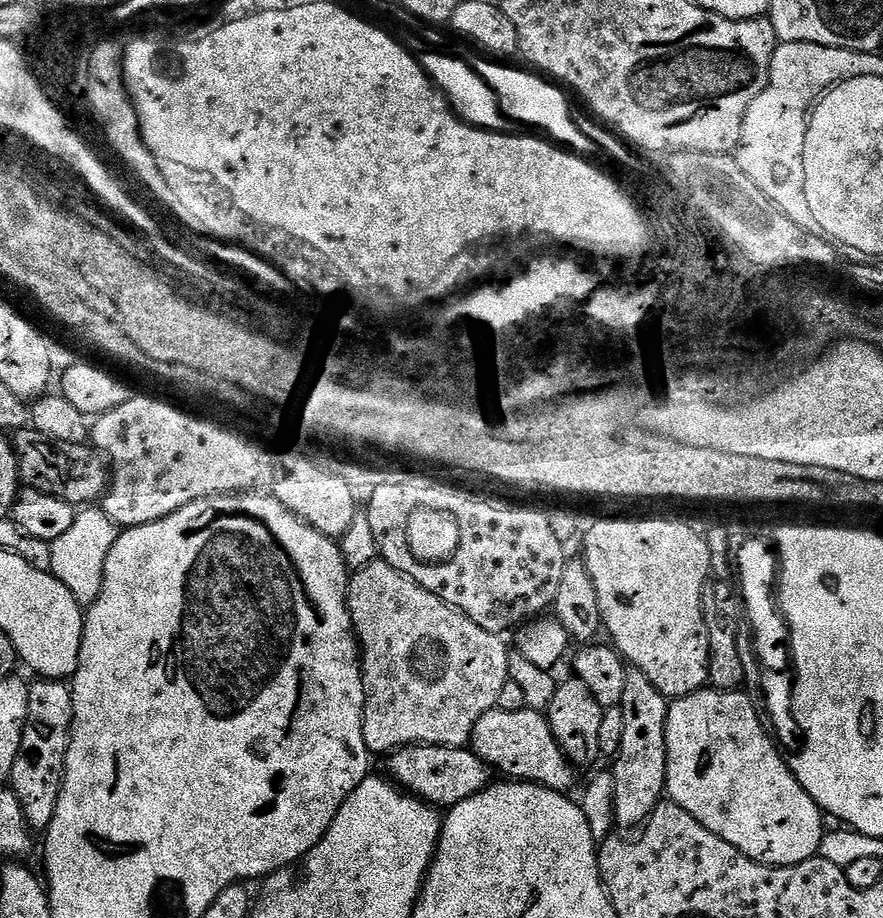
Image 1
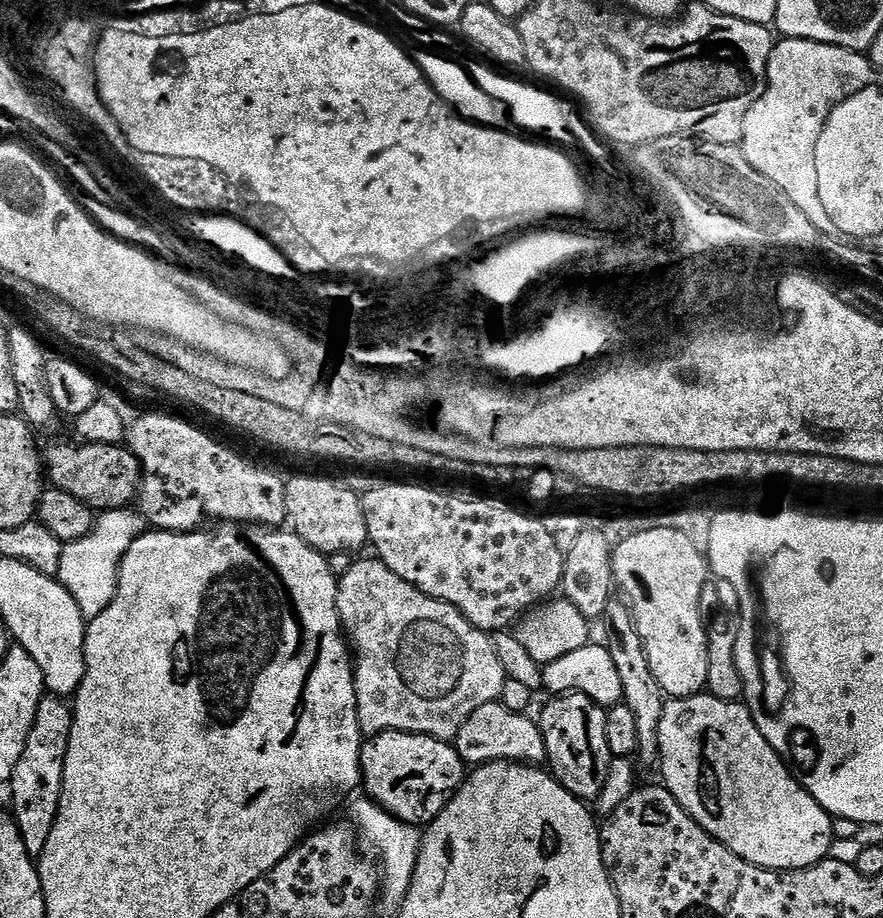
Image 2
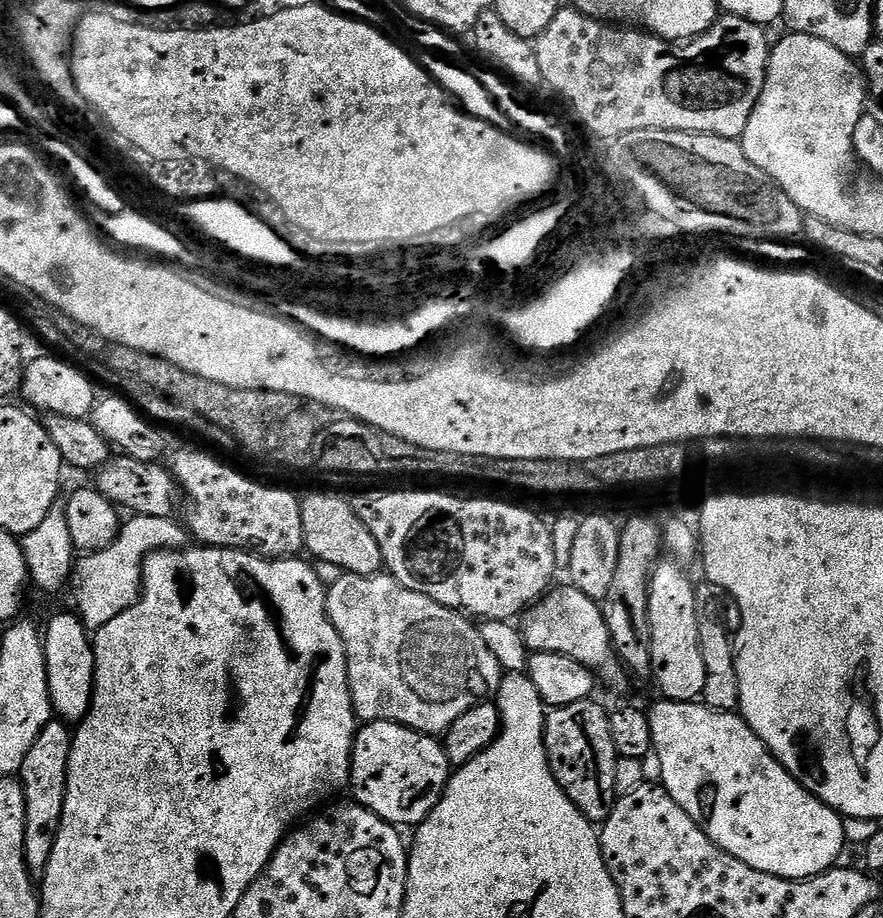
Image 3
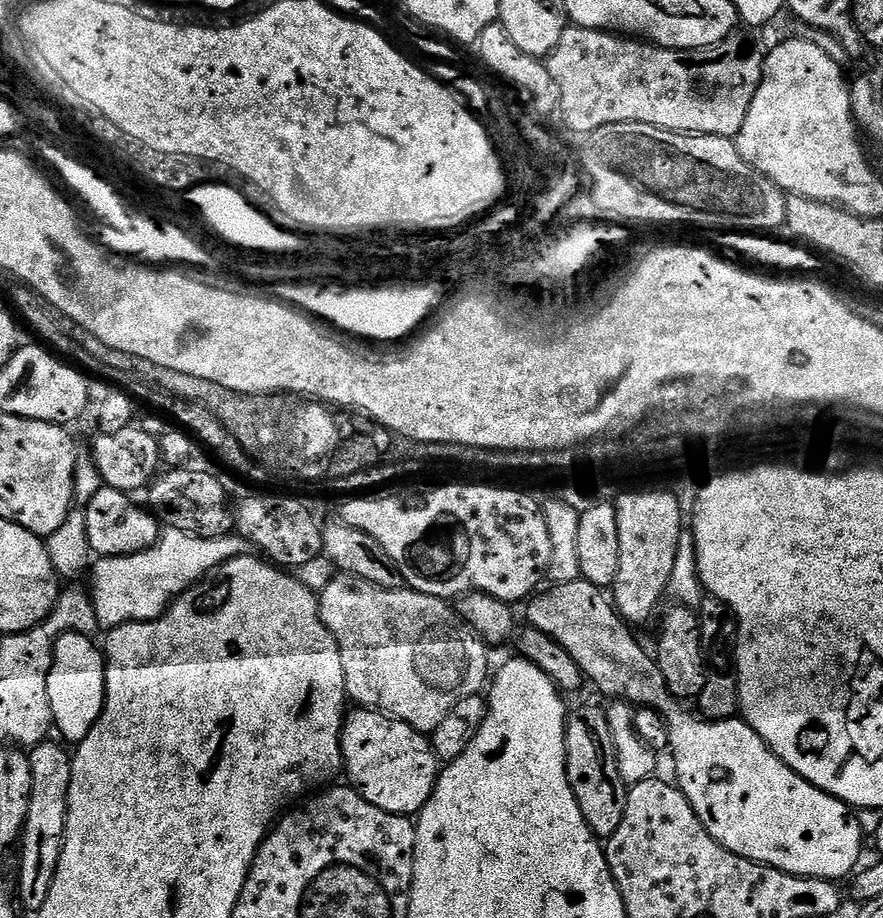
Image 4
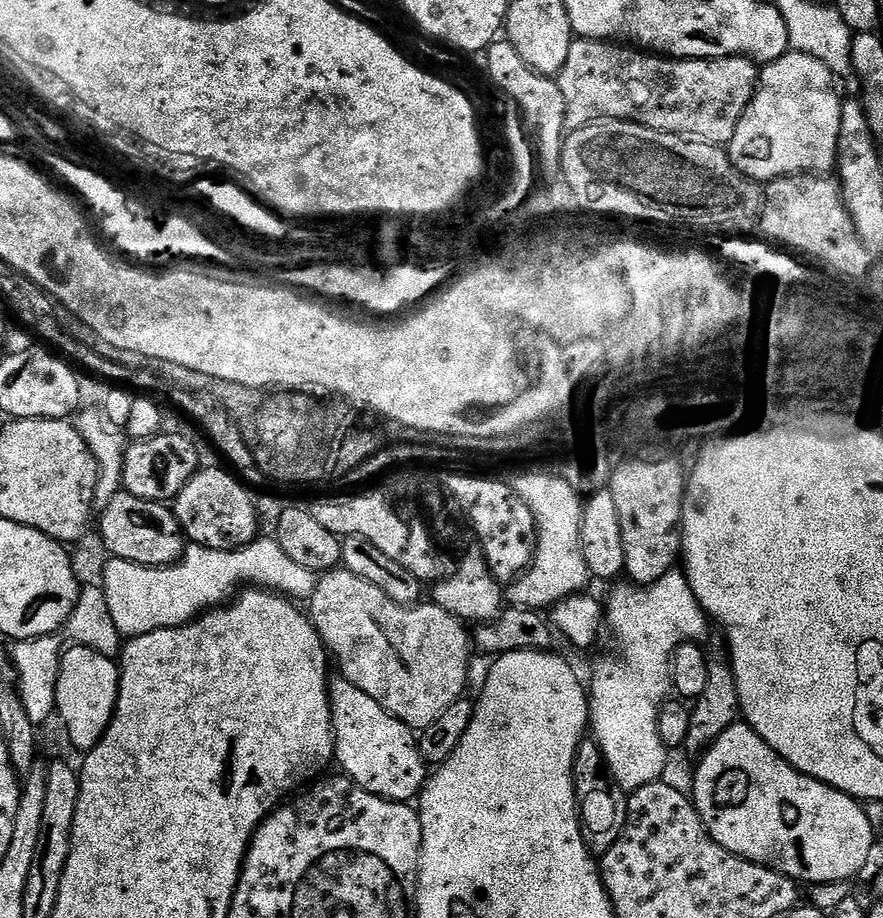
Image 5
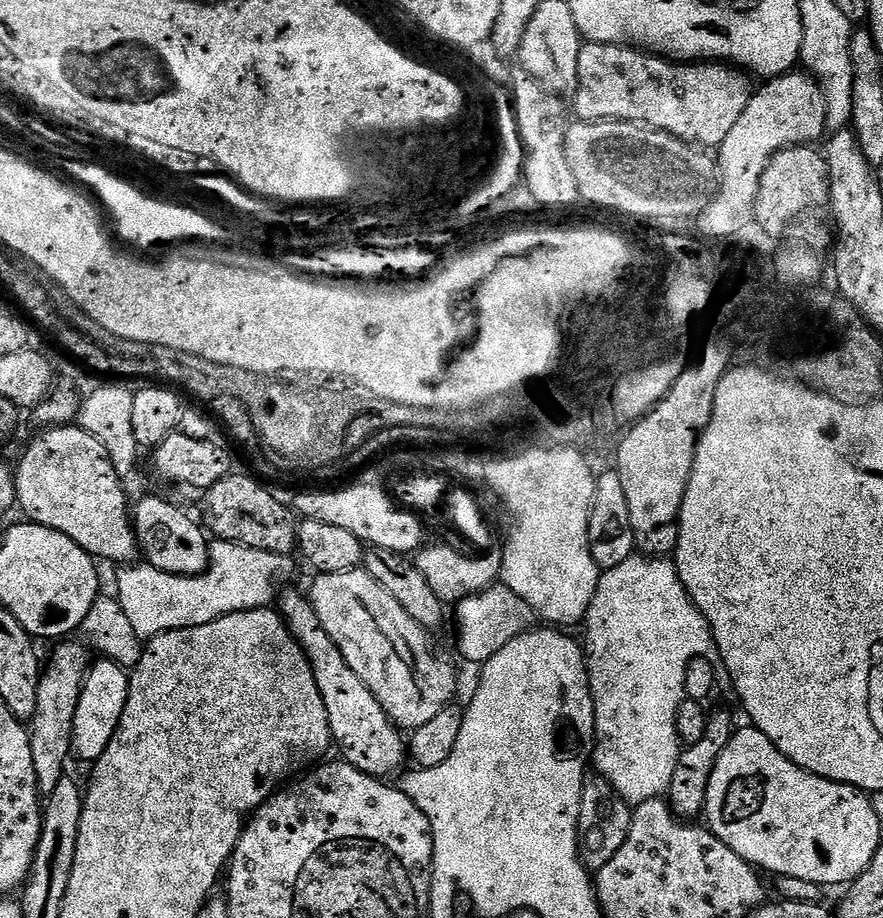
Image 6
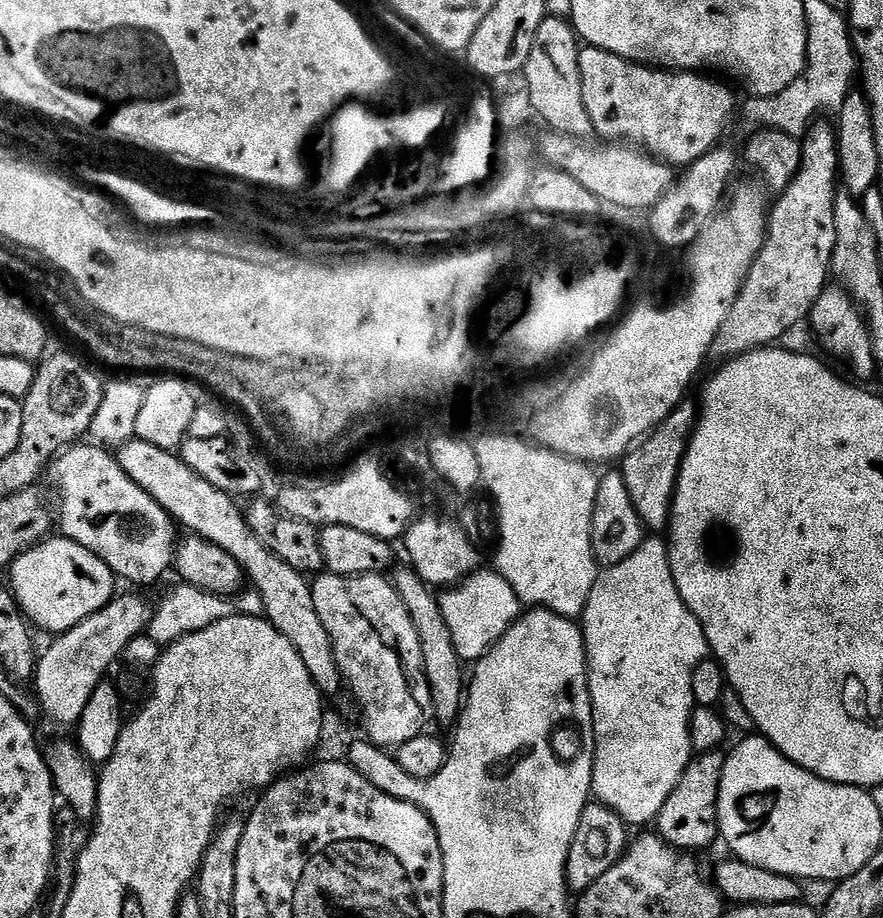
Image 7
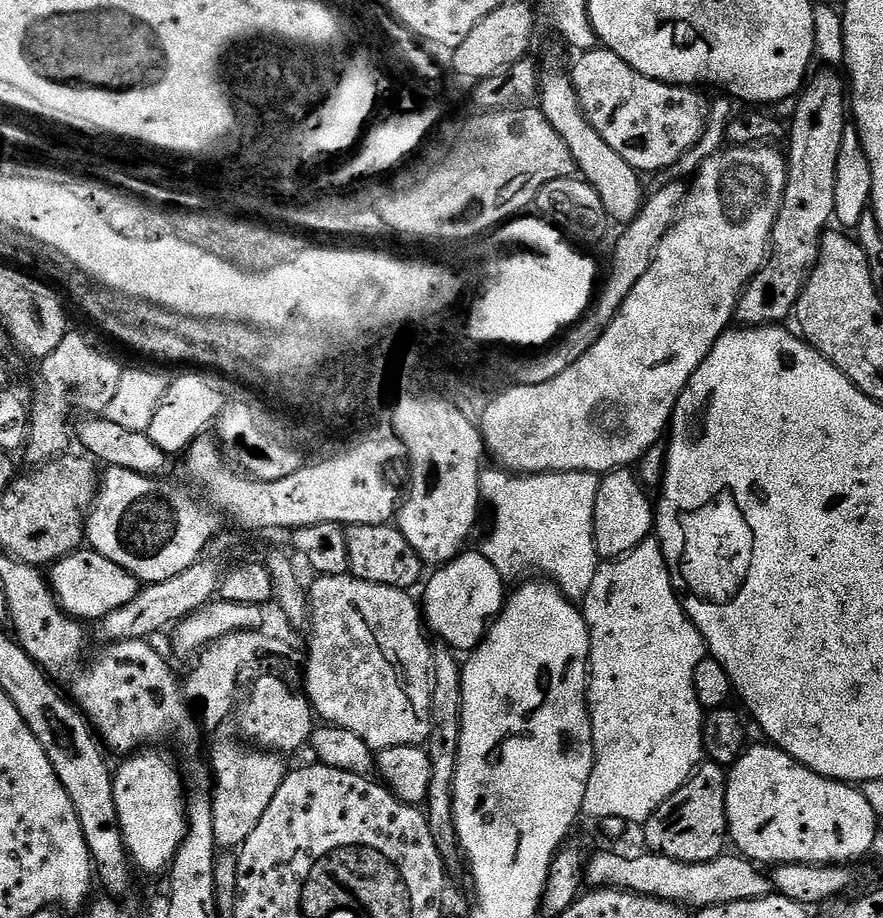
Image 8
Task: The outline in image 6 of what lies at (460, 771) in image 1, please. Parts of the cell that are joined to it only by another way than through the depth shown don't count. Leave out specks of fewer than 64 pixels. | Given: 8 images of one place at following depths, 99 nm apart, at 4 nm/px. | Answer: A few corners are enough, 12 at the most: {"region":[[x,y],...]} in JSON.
{"region":[[281,591],[278,611],[308,659],[343,763],[377,778],[406,740],[346,666],[314,606]]}

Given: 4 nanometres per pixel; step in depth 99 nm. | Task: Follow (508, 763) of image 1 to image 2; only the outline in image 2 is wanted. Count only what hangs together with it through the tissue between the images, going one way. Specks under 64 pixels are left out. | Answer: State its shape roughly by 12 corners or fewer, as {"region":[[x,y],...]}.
{"region":[[503,702],[474,710],[454,743],[468,766],[540,766],[539,723]]}

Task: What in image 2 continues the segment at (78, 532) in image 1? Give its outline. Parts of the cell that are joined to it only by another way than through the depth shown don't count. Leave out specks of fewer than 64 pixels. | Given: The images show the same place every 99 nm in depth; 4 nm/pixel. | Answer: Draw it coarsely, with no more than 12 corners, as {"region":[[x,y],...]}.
{"region":[[109,508],[61,550],[60,585],[85,621],[114,602],[120,563],[146,531]]}

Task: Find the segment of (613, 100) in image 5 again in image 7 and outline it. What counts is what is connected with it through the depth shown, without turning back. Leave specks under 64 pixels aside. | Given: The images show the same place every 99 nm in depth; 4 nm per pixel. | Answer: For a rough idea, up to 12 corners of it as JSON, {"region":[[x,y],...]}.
{"region":[[581,47],[592,130],[669,165],[738,108],[708,74]]}

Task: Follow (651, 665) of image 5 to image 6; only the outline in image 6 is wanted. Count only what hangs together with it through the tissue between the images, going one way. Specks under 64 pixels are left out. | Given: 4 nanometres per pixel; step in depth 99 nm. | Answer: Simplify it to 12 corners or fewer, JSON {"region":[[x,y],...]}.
{"region":[[668,558],[603,569],[584,615],[590,752],[663,797],[712,631]]}

